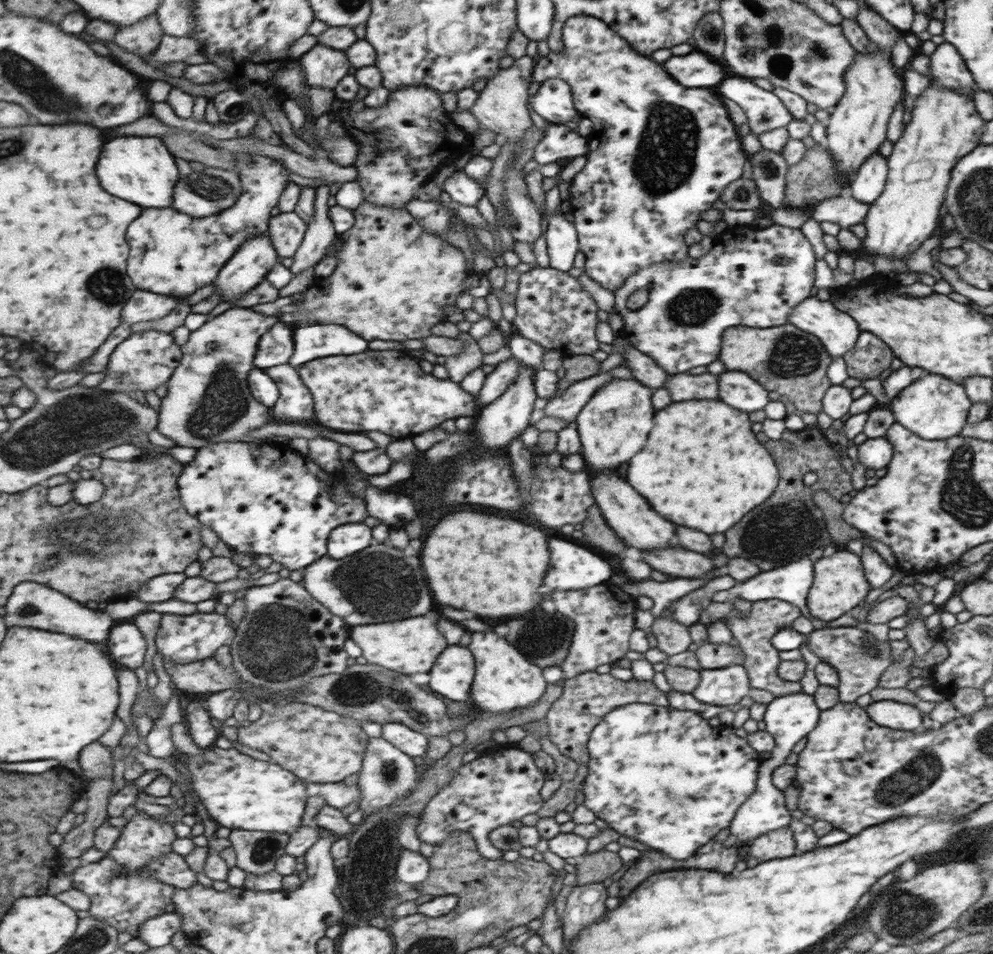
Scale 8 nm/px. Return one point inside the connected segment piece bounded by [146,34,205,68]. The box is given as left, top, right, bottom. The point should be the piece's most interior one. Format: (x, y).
(173, 48)

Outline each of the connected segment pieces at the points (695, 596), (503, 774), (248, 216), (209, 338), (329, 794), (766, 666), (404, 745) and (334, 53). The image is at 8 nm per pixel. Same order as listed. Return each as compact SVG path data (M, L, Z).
M723 573L719 577L706 582L701 588L692 590L689 594L675 600L669 604L669 608L665 608L657 617L660 617L663 613L667 613L677 622L689 627L697 622L700 613L713 602L711 601L711 596L713 596L712 594L714 592L729 590L736 583L737 581L735 579Z
M503 748L497 752L479 754L474 760L462 764L457 774L446 785L432 796L423 807L419 816L417 834L421 842L432 846L442 844L449 838L454 830L460 830L470 834L477 846L477 851L486 859L501 858L502 851L491 846L487 835L491 830L501 825L510 825L513 820L519 820L525 814L533 814L541 808L543 800L539 798L539 788L545 782L545 774L534 763L533 754L524 752L519 748Z
M245 153L233 155L236 158L238 172L243 183L242 197L235 206L214 214L211 218L193 218L173 208L167 208L167 210L151 208L141 214L139 222L131 224L131 230L127 232L127 238L131 238L129 274L139 289L174 297L188 297L193 292L197 292L199 288L215 283L223 267L253 235L269 234L270 220L273 217L271 210L278 206L283 191L291 182L291 176L287 172L288 166L283 161L263 155L246 155Z
M231 306L224 313L208 318L201 327L193 331L189 342L182 346L182 361L167 382L167 394L161 399L158 432L174 440L178 446L198 450L220 442L247 442L254 430L272 422L272 409L254 397L249 390L248 378L256 367L254 358L258 352L259 341L277 322L277 316L266 316L255 312L251 307Z
M343 782L338 783L308 783L310 796L322 796L325 804L341 809L349 804L355 804L362 800L363 793L360 786L352 784L347 786Z
M770 599L751 603L751 610L745 617L730 617L724 621L729 632L731 632L731 636L735 638L741 654L743 654L741 666L745 666L747 669L751 688L767 690L774 697L801 692L799 682L787 682L781 680L778 674L775 674L779 658L777 658L777 650L770 643L770 638L775 632L782 628L789 628L791 622L794 622L798 618L799 608L784 601Z
M390 722L382 725L382 736L396 748L409 756L422 756L429 748L429 738L410 726L400 722Z
M316 44L300 59L305 84L309 87L333 90L339 81L354 72L345 51Z

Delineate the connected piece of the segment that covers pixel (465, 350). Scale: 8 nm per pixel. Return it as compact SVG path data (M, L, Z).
M459 331L456 339L464 342L462 349L456 355L446 356L442 364L451 382L459 382L465 374L481 364L481 352L477 350L473 337L468 332Z

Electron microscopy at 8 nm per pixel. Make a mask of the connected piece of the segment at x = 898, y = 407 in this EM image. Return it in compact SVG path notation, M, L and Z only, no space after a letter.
M927 374L927 378L918 380L915 386L907 386L903 394L893 398L895 402L889 402L894 422L923 439L941 440L957 435L969 420L972 405L965 388L939 374Z

